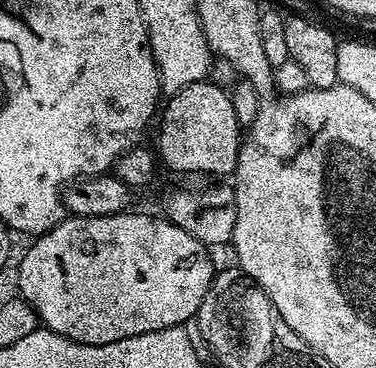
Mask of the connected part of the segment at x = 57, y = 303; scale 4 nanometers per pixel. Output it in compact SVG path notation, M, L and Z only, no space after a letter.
M125 212L123 214L111 214L110 216L98 216L97 218L68 216L65 217L64 221L57 224L53 230L48 230L39 235L29 245L17 268L19 297L29 302L34 308L39 325L43 329L53 330L55 334L61 334L75 342L101 346L102 344L114 344L114 340L126 340L130 336L142 336L150 332L158 332L162 328L184 326L195 319L198 308L202 304L214 277L212 258L208 255L211 254L209 247L203 246L198 240L194 240L194 236L190 236L190 232L178 228L163 216L155 218L152 214L132 213Z

